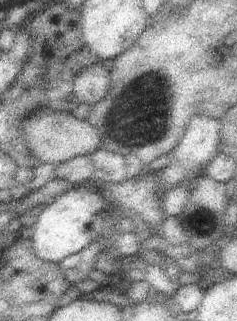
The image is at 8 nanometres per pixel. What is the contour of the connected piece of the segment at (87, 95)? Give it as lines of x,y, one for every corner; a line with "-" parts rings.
96,63
82,69
72,82
76,100
93,107
107,95
110,88
110,70

